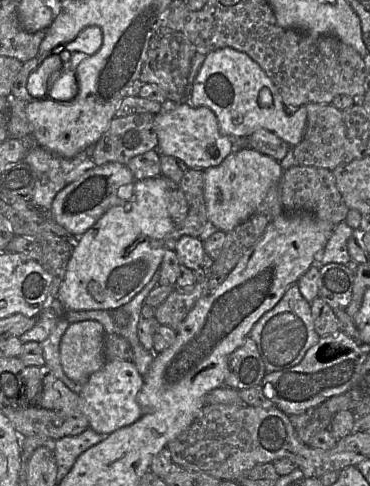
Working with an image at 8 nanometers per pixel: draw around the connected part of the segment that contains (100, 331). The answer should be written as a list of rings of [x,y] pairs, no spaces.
[[[95,320],[71,323],[60,342],[60,361],[64,373],[83,384],[107,361],[104,356],[105,329]]]

